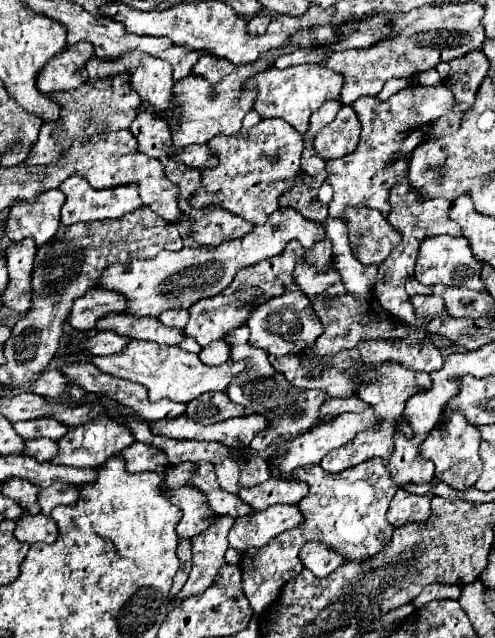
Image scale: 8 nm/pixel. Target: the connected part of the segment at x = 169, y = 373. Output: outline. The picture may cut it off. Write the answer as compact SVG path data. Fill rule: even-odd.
M136 339L130 343L130 347L124 347L124 351L108 357L94 357L92 363L108 375L144 385L148 389L150 401L160 401L166 397L178 403L188 403L206 391L226 391L228 383L246 367L246 361L226 361L222 365L208 367L198 359L198 355L188 353L180 347L158 345L158 343L136 341Z

